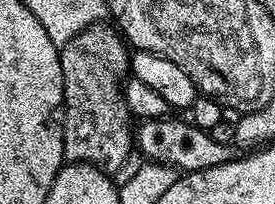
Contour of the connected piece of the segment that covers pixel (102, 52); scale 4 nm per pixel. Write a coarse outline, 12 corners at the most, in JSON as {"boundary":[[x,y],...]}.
{"boundary":[[112,25],[60,47],[65,157],[112,172],[134,150]]}

